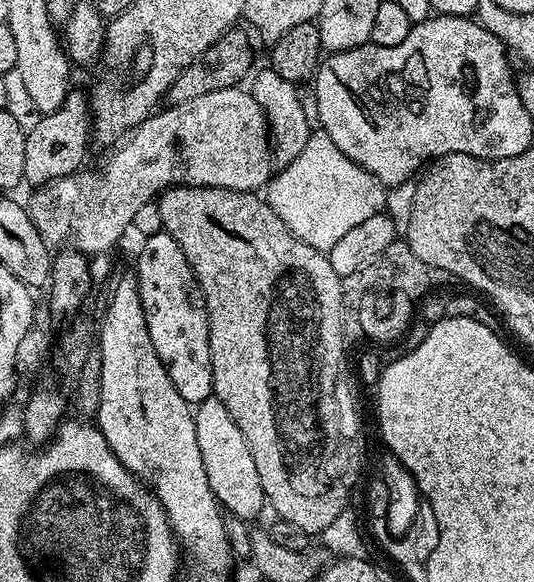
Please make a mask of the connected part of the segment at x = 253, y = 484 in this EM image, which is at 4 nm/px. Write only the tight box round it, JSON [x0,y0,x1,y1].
[194,398,265,521]

